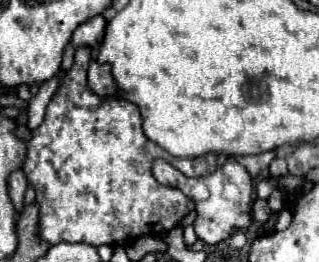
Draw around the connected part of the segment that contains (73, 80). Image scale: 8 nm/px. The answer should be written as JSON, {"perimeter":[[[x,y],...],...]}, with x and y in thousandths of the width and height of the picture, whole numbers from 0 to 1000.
{"perimeter":[[[285,183],[235,191],[235,244],[185,313],[166,389],[147,412],[135,473],[103,496],[85,534],[85,595],[72,611],[72,656],[91,702],[116,733],[122,786],[122,901],[154,931],[185,924],[266,924],[285,939],[392,939],[411,916],[455,893],[511,893],[555,863],[574,824],[605,802],[605,771],[555,718],[524,718],[480,679],[480,611],[517,603],[580,672],[655,672],[680,649],[674,588],[624,603],[549,603],[530,580],[492,565],[455,527],[442,496],[442,443],[429,405],[386,374],[310,374],[273,328],[273,252],[285,229]]]}

